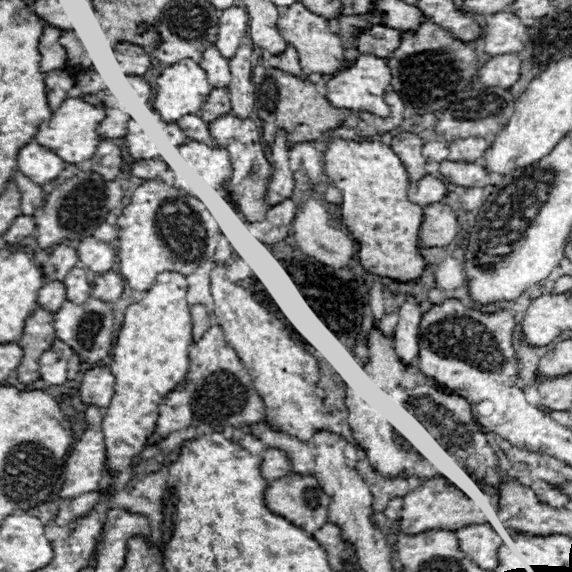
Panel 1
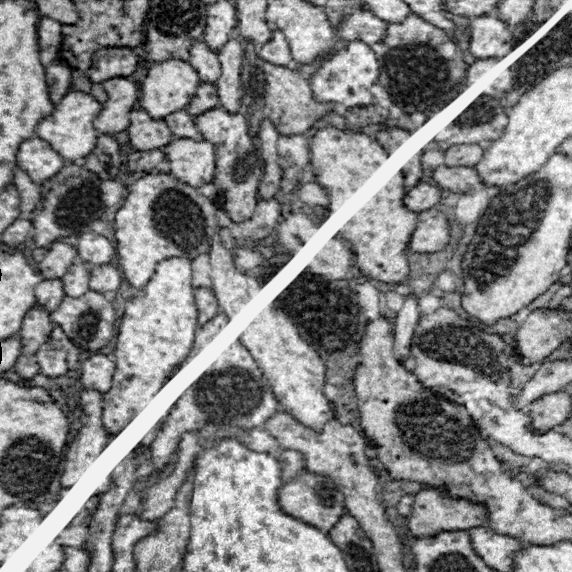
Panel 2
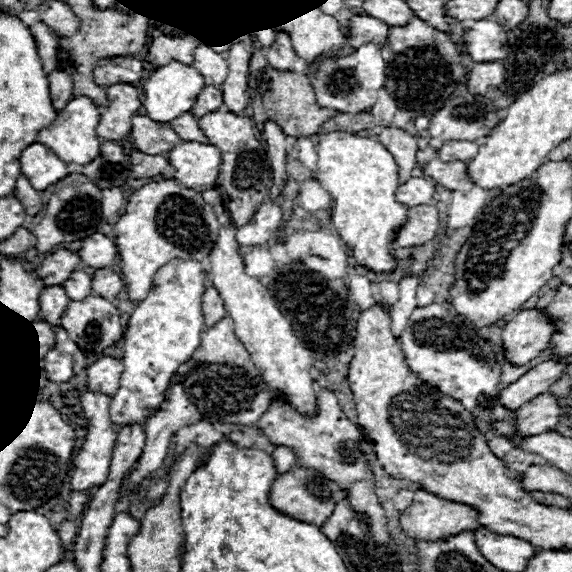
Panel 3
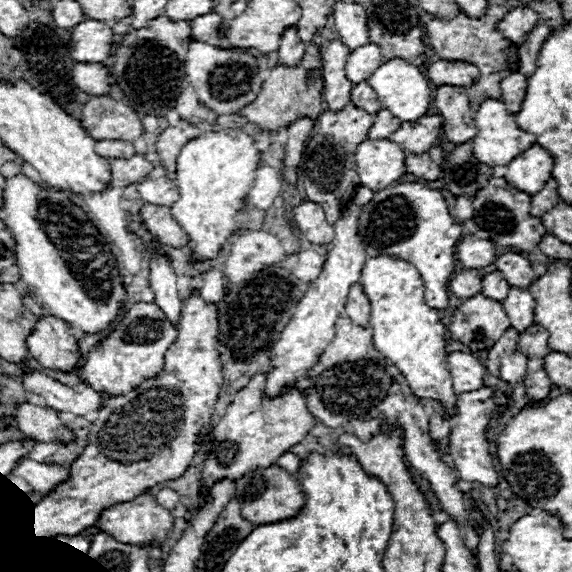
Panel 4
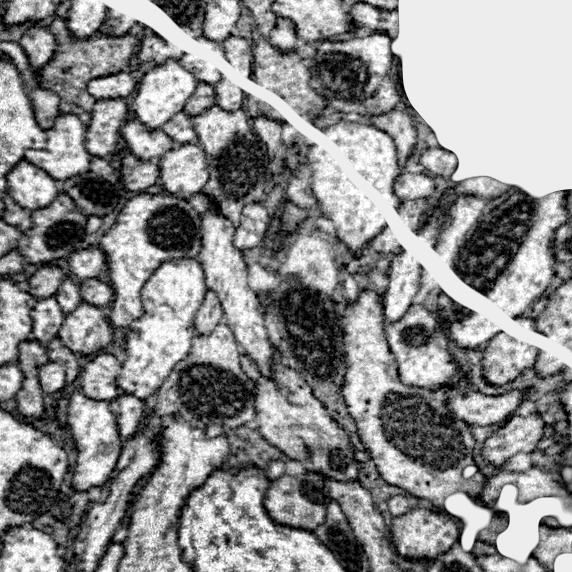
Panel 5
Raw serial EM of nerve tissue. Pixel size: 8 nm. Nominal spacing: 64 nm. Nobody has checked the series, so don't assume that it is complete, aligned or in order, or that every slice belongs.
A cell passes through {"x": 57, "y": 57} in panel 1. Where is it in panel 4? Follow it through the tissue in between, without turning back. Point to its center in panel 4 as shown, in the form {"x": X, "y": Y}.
{"x": 527, "y": 52}

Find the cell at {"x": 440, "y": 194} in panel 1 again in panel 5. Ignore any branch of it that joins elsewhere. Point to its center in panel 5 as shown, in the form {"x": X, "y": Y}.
{"x": 409, "y": 187}

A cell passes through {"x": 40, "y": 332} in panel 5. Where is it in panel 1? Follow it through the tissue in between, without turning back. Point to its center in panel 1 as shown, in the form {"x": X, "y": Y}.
{"x": 52, "y": 295}

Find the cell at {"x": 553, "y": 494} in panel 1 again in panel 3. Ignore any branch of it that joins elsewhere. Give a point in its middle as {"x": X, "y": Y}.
{"x": 544, "y": 498}

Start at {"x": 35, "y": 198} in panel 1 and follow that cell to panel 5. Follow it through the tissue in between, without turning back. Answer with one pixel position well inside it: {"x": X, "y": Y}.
{"x": 21, "y": 218}

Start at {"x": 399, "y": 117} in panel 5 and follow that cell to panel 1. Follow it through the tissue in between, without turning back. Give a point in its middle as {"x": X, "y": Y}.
{"x": 410, "y": 147}

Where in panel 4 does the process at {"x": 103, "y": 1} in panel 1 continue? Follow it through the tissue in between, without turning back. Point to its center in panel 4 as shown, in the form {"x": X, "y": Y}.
{"x": 468, "y": 39}

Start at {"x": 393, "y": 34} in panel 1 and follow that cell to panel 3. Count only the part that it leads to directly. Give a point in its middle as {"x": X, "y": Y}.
{"x": 363, "y": 29}

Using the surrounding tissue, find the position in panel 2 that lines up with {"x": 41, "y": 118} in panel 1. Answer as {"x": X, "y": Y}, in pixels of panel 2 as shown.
{"x": 43, "y": 109}

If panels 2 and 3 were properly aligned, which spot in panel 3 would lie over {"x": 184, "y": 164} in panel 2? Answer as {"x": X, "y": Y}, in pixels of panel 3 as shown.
{"x": 190, "y": 170}

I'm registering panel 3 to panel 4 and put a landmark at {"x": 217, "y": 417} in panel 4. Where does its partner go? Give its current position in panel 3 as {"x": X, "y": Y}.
{"x": 354, "y": 417}

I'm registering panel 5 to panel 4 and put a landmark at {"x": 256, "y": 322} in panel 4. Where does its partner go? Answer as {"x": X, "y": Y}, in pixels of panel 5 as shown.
{"x": 308, "y": 332}

